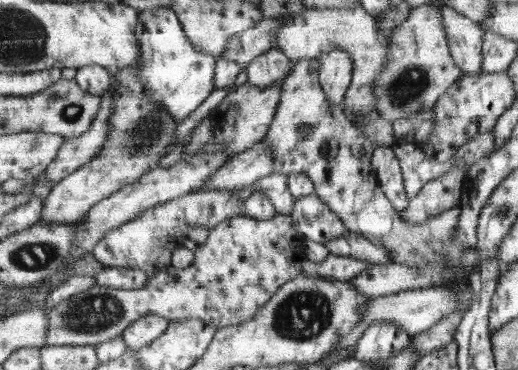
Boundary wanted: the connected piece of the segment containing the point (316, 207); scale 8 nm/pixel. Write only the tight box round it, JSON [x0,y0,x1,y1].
[290,193,348,245]

